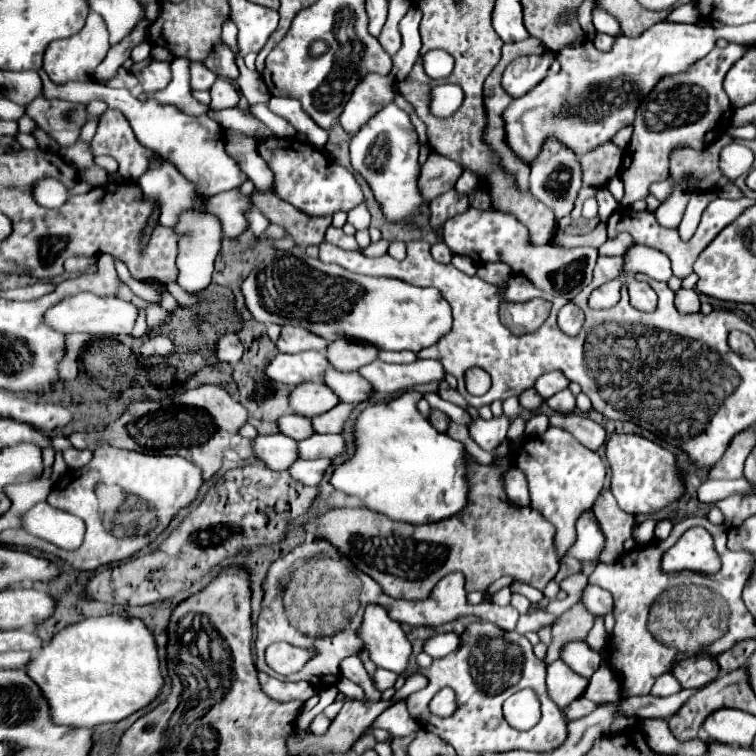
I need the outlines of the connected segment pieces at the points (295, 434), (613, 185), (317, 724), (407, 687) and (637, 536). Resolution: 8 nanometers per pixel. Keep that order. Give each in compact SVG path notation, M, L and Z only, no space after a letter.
M296 413L282 415L282 417L278 419L278 431L280 431L282 435L288 435L288 437L296 439L296 441L306 439L306 437L310 437L310 435L314 433L310 421L308 421L306 417L296 415Z
M616 176L612 178L607 183L607 188L611 192L611 194L614 196L616 201L620 203L622 197L624 196L624 184L622 183L622 180L620 179L620 176Z
M320 714L312 721L309 727L309 732L315 735L324 734L327 731L330 723L331 721L328 718L326 718L323 714Z
M416 673L410 675L410 677L406 679L406 683L404 683L400 689L396 689L396 693L394 693L394 701L396 701L396 699L404 699L406 695L418 691L420 687L426 687L426 679L424 679L422 675L416 675Z
M649 518L636 525L633 530L633 538L635 542L639 544L651 542L654 538L654 528L657 522L658 520Z

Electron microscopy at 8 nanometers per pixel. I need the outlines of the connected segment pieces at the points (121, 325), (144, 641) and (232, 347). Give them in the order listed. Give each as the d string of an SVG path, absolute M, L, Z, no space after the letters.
M76 293L70 295L68 299L62 299L60 303L52 305L44 313L44 323L48 327L68 335L68 333L92 333L92 335L120 335L120 333L130 333L136 321L138 309L136 305L116 299L116 297L100 297L92 293Z
M122 615L90 617L64 627L38 653L32 655L32 659L24 665L24 673L40 687L40 691L44 691L44 699L48 699L48 707L52 711L52 723L68 727L94 727L100 723L122 721L146 707L162 687L152 633L140 619Z
M224 335L224 337L220 337L218 343L216 343L216 357L220 361L230 363L230 365L234 365L236 361L240 361L242 347L238 343L238 337L236 335Z

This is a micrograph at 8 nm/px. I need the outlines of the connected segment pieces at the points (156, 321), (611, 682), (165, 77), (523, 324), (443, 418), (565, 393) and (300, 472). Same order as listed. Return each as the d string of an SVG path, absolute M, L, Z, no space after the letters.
M152 303L146 309L146 321L148 330L151 331L154 328L164 324L164 319L168 315L168 311L162 308L159 303Z
M600 667L592 677L590 677L590 685L586 689L586 695L590 701L594 703L608 703L608 701L616 701L620 697L620 679L616 679L616 673L608 667Z
M152 61L144 71L142 71L142 89L146 93L152 93L152 91L160 91L164 89L170 79L172 79L172 73L170 73L170 63L162 63L162 61Z
M528 301L528 303L504 303L500 307L500 319L508 329L514 329L514 335L524 335L536 331L550 313L550 303Z
M432 409L430 415L428 415L428 421L430 421L440 433L446 433L452 419L450 419L446 413L442 413L442 411L438 411L438 409Z
M562 389L556 395L552 395L550 399L546 399L546 405L556 413L572 413L572 411L576 411L576 399L574 399L570 389Z
M296 459L296 463L292 463L292 467L288 467L288 473L292 475L292 479L296 479L304 485L318 487L318 483L328 467L330 467L330 459L314 459L314 461Z

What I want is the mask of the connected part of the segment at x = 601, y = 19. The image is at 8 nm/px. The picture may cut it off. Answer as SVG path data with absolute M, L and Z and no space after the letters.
M594 6L592 9L592 21L594 21L596 31L600 31L600 33L608 33L608 35L620 33L618 21L610 13L604 13L604 9L600 9L600 7Z

